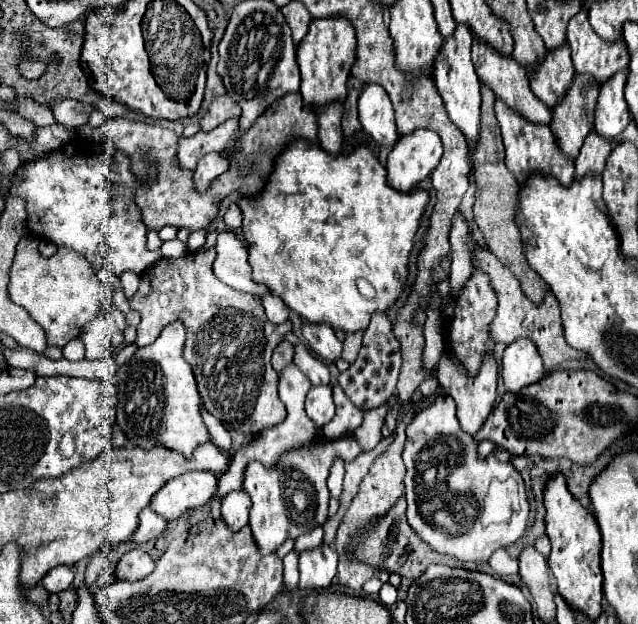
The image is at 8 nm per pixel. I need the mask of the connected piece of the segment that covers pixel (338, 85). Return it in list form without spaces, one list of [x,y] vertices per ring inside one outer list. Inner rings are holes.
[[[317,19],[311,21],[307,37],[297,47],[297,63],[301,71],[301,97],[307,107],[321,109],[329,103],[343,103],[347,97],[347,77],[355,61],[355,37],[353,27],[337,19]]]

